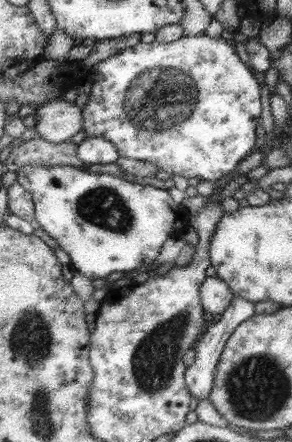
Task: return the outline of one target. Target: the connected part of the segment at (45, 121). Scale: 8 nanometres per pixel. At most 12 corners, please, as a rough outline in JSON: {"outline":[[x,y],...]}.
{"outline":[[48,100],[35,111],[34,132],[50,143],[82,129],[80,109]]}

